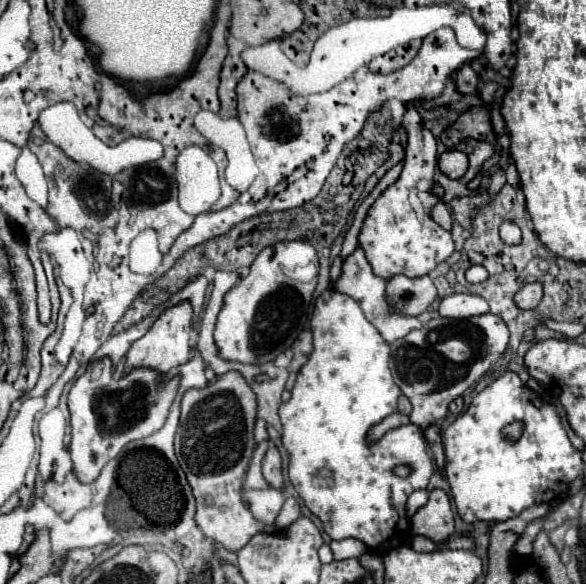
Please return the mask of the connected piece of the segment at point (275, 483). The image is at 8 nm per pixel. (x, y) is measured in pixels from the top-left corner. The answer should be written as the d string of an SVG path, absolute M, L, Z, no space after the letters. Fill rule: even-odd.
M272 445L264 457L262 463L262 473L264 479L272 485L272 487L282 487L282 469L280 469L280 453L278 449Z

